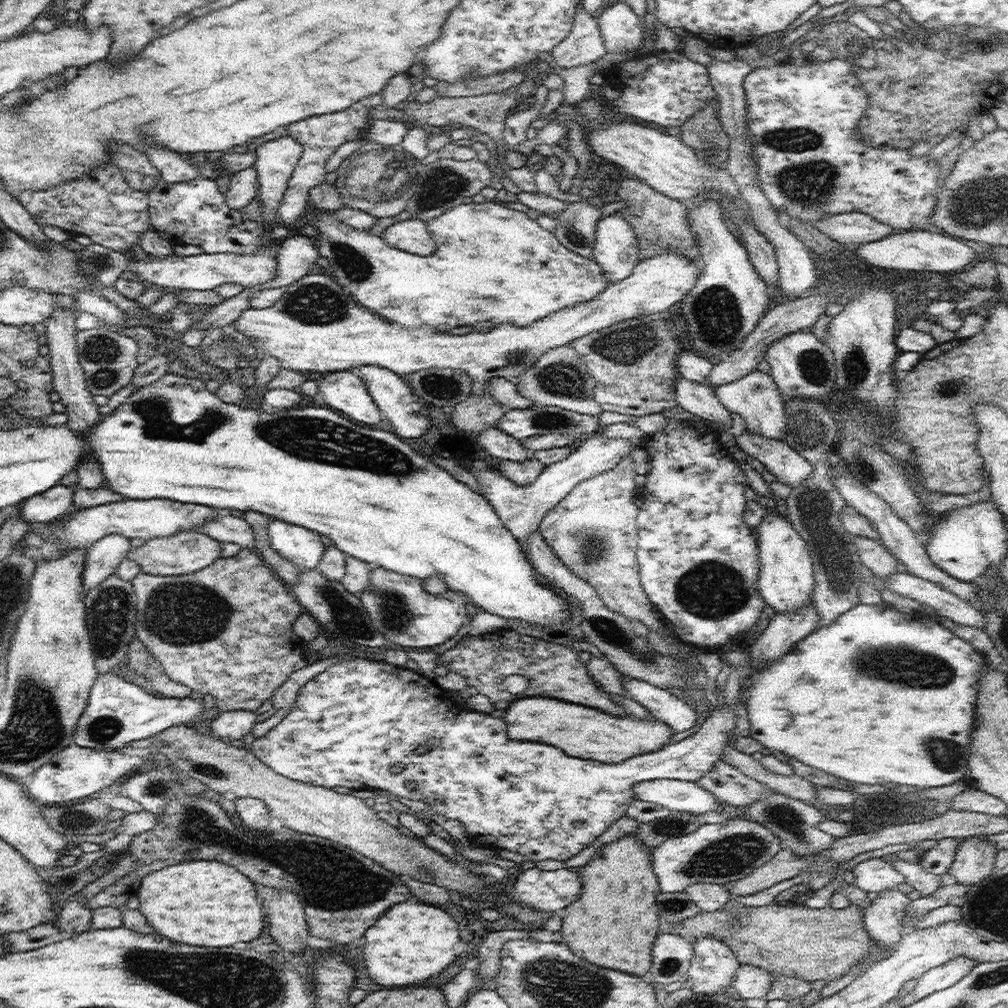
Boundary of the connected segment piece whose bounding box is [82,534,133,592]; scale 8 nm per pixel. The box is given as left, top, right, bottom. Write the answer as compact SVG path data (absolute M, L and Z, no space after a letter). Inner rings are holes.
M106 535L87 549L83 568L84 590L99 586L105 578L116 572L119 564L127 558L132 544L124 535Z

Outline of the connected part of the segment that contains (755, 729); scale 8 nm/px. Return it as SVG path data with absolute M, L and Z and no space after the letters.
M858 604L850 611L838 616L832 624L818 627L798 644L786 656L777 658L774 662L762 665L752 676L752 682L743 694L747 716L750 721L750 737L762 744L765 751L780 750L790 758L796 758L808 766L814 766L825 773L859 784L882 784L882 782L896 782L899 785L935 787L954 784L961 780L969 769L969 756L972 754L970 733L975 723L975 708L979 689L981 670L988 665L985 656L975 646L962 640L952 631L938 622L930 624L926 620L906 620L902 612L898 612L887 604L868 606Z

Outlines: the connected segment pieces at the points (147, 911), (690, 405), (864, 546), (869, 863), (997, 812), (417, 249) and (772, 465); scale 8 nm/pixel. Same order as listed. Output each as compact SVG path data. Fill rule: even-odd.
M194 860L186 864L168 866L164 870L152 872L142 879L137 892L140 910L146 920L166 938L174 942L186 942L192 946L232 946L238 940L250 942L254 940L264 928L264 912L256 900L256 886L240 874L236 868L228 864L220 864L214 860Z
M679 377L675 384L677 404L705 422L718 422L732 426L732 412L716 396L715 387Z
M858 536L856 540L857 551L861 564L872 570L874 576L885 579L894 574L896 570L896 558L879 541Z
M871 858L858 863L849 879L864 892L880 892L891 889L905 882L893 865L884 858Z
M968 787L952 799L950 809L986 813L991 815L993 820L998 820L1007 811L1007 806L997 796Z
M406 219L389 226L383 233L386 244L412 255L431 256L436 250L426 223L420 219Z
M744 431L737 439L737 446L752 458L762 463L779 482L790 488L798 488L806 482L814 467L806 458L788 446L783 440L768 438Z

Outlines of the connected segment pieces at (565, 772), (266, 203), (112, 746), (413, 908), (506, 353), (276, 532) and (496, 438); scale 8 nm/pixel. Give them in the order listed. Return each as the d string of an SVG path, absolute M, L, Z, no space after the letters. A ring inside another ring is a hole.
M366 658L339 659L334 666L327 668L324 672L317 673L299 690L294 706L289 713L262 739L256 739L251 744L251 749L258 760L267 764L282 776L292 780L307 782L316 786L324 786L332 789L334 786L346 786L352 790L371 789L387 790L402 797L405 802L411 803L418 808L424 808L428 812L437 812L440 816L448 820L459 820L464 825L466 834L471 837L471 842L481 844L483 848L495 850L512 850L522 854L524 858L532 862L540 860L561 860L565 862L569 858L582 852L588 845L592 844L604 834L614 822L626 815L627 806L633 801L633 786L639 782L656 779L676 779L686 781L696 781L708 772L717 760L721 759L721 752L730 740L730 735L734 734L736 724L736 711L729 708L727 704L718 706L711 711L711 715L706 718L700 729L685 740L680 740L675 744L666 745L665 748L648 754L639 754L628 760L623 760L618 764L606 764L594 759L584 759L575 756L568 756L562 749L555 748L540 742L528 742L528 740L510 740L507 735L506 721L495 718L490 713L472 711L466 706L459 705L451 698L447 692L438 687L434 679L428 678L418 671L406 669L406 667L396 667L384 661L374 661ZM420 746L428 746L430 750L425 754L416 754L416 749Z
M290 135L268 140L254 148L256 160L253 162L257 170L262 218L274 227L274 216L287 189L289 178L302 156L302 145Z
M116 670L99 674L89 692L88 704L79 718L73 742L81 747L111 751L128 746L129 742L142 742L179 724L192 725L206 721L213 713L205 710L202 699L188 696L155 696L135 683L114 674Z
M406 901L396 903L384 912L364 938L364 962L368 974L382 986L410 986L436 976L454 962L454 944L460 942L458 926L450 914L434 905L428 906L428 903Z
M666 251L664 254L648 258L639 262L632 274L624 280L610 283L602 294L594 300L573 304L562 308L540 320L520 328L511 322L499 324L487 332L472 331L464 335L452 335L447 332L432 332L425 328L404 328L402 325L382 318L378 313L357 303L354 295L333 276L326 274L308 273L304 278L297 280L294 288L288 289L272 306L268 308L248 307L240 313L233 322L237 330L248 338L248 344L259 349L259 356L274 357L278 359L281 368L302 370L308 372L336 372L348 370L352 366L368 366L368 364L381 366L406 376L425 368L455 368L465 371L474 382L475 396L481 396L487 390L487 382L492 377L504 377L517 380L525 370L528 370L536 360L549 350L558 346L569 344L573 340L586 336L591 332L608 328L617 322L644 316L645 314L665 314L676 302L681 302L683 296L688 294L697 283L701 263L688 260L680 251Z
M271 518L268 524L271 547L301 570L316 568L326 546L318 533Z
M494 426L478 435L477 440L492 457L513 462L524 462L531 455L521 441Z

